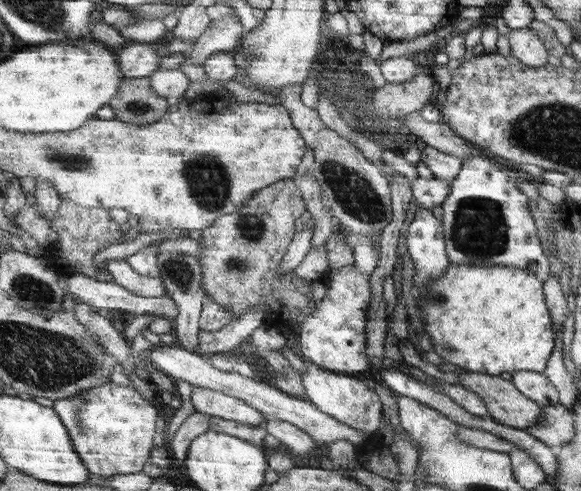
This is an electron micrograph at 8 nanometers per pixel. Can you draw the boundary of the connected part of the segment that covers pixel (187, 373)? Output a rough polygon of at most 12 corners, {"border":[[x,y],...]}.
{"border":[[181,345],[149,357],[174,382],[237,397],[266,418],[291,423],[318,442],[361,434],[304,397],[241,373],[217,370]]}

